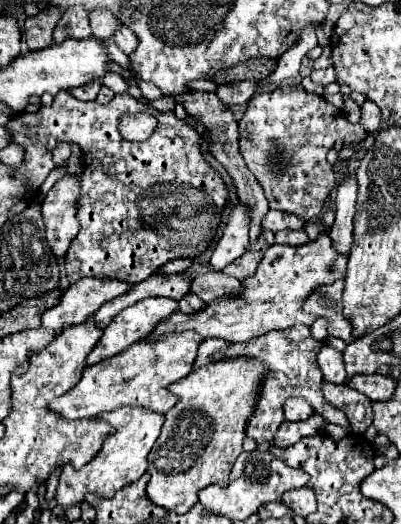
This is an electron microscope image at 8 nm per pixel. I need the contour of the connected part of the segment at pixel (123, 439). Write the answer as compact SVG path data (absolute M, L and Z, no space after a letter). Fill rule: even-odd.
M113 410L113 412L101 412L97 416L99 420L109 422L115 430L109 434L109 438L103 440L101 450L95 454L91 462L87 462L81 470L67 470L63 472L57 484L55 500L59 506L71 506L83 502L85 494L97 494L101 498L111 498L119 488L127 486L129 482L143 476L147 470L147 454L153 448L159 430L163 426L163 414L153 414L153 410Z

